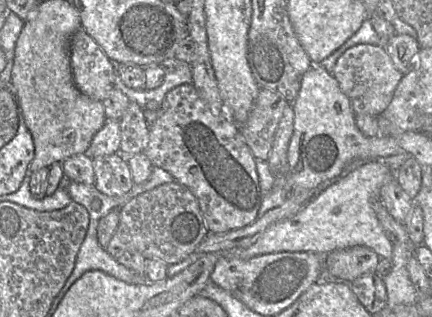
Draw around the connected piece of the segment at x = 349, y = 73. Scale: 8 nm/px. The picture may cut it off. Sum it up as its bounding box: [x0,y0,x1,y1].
[333,44,404,116]

